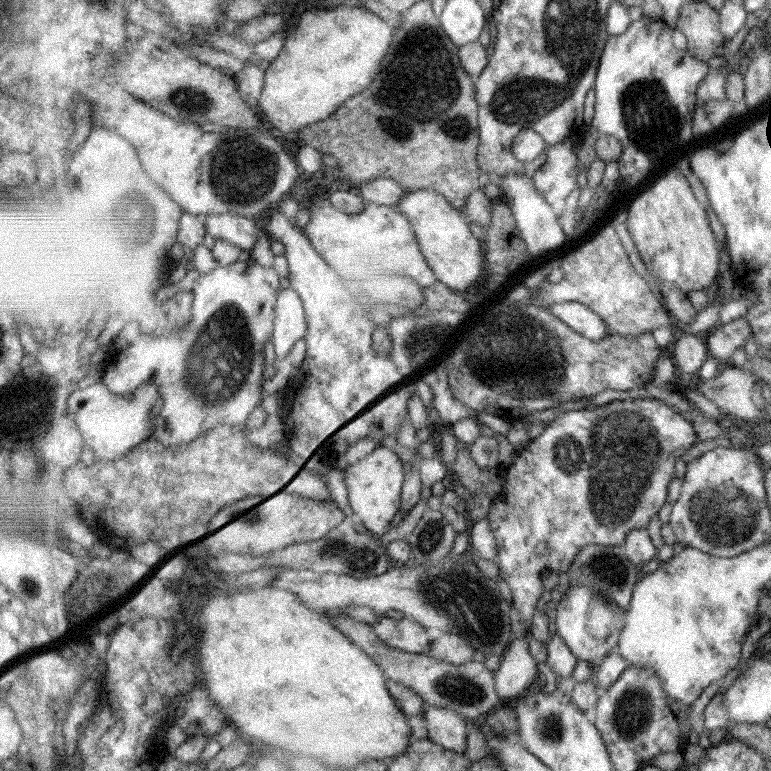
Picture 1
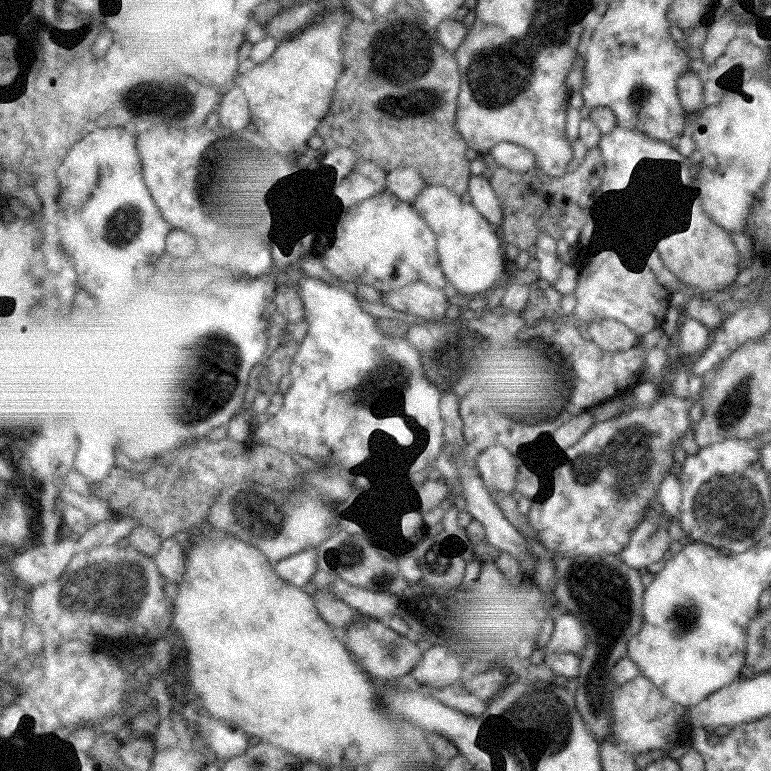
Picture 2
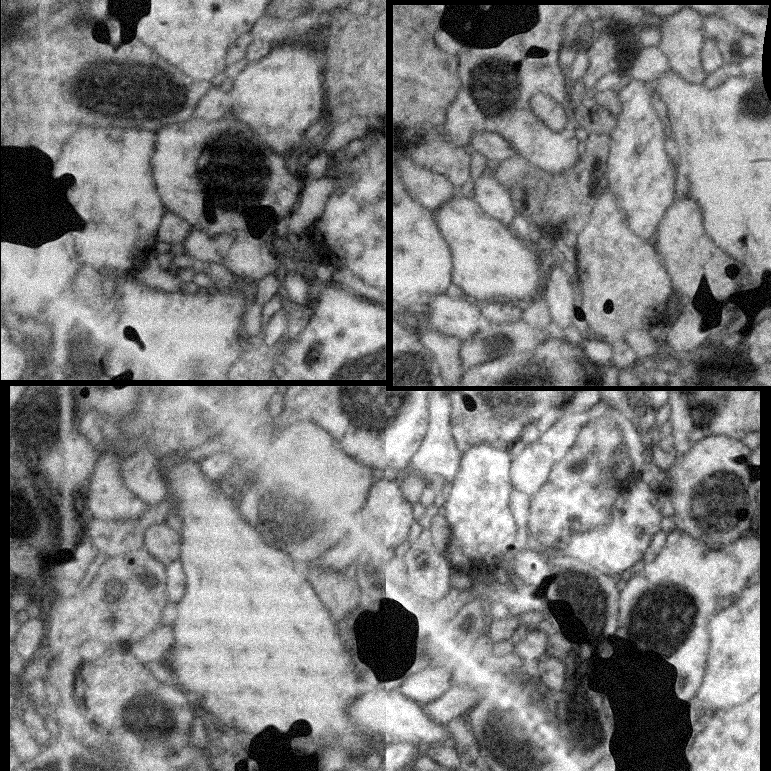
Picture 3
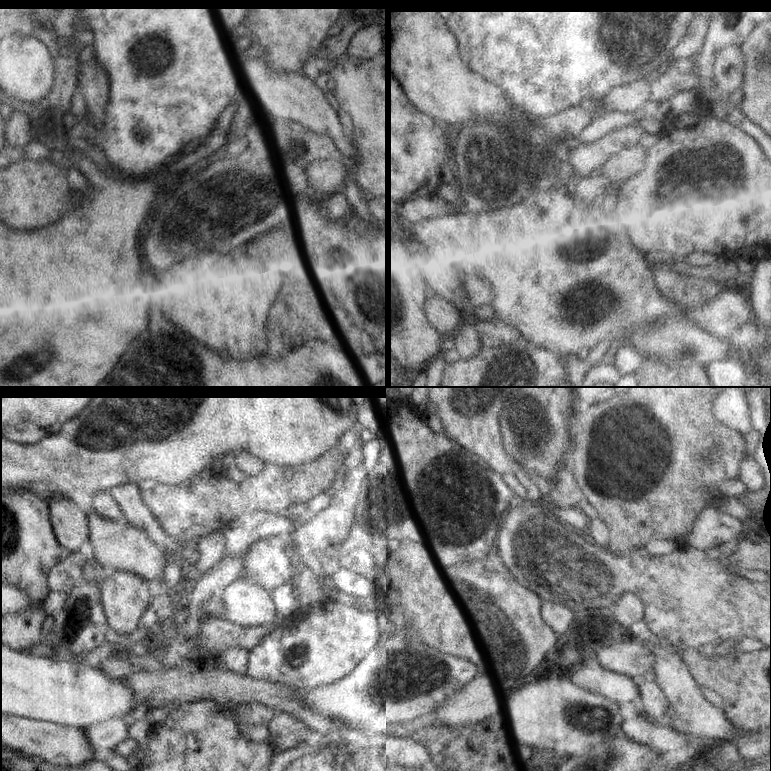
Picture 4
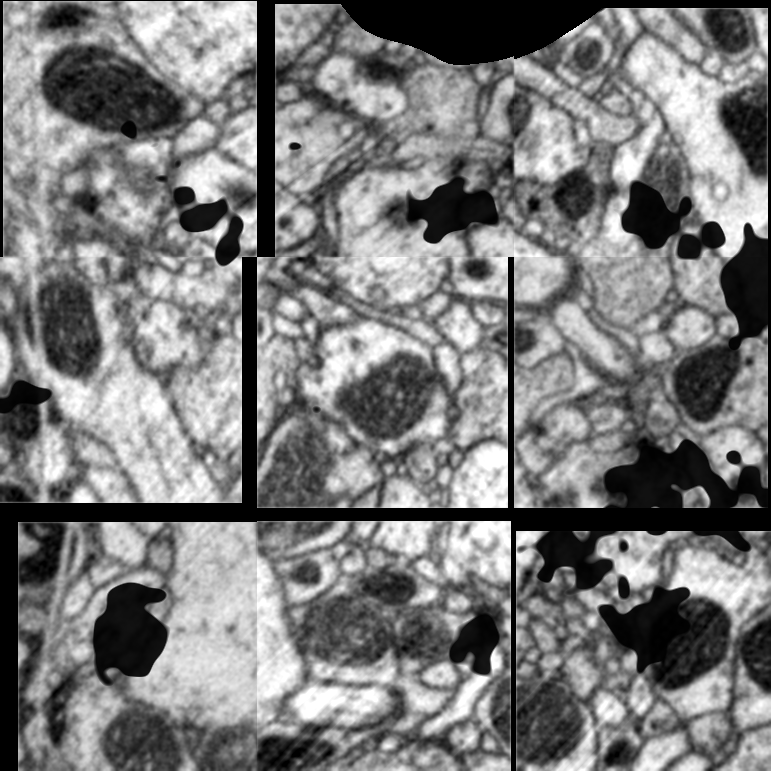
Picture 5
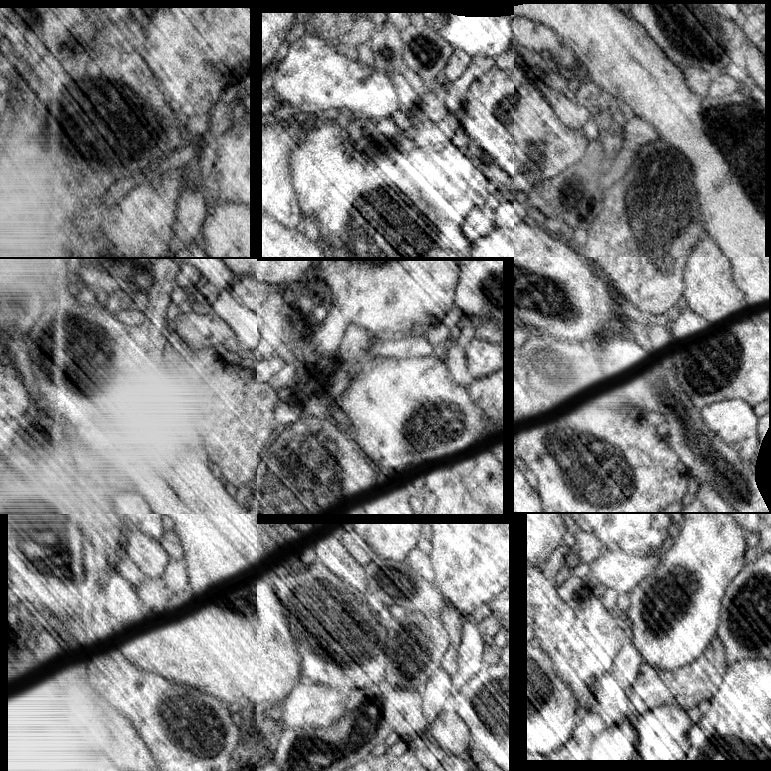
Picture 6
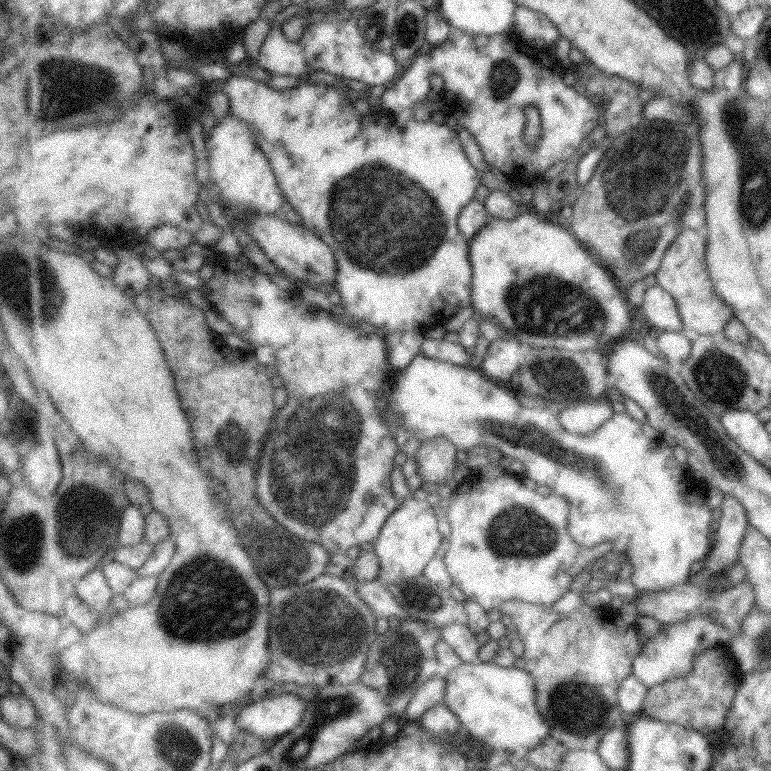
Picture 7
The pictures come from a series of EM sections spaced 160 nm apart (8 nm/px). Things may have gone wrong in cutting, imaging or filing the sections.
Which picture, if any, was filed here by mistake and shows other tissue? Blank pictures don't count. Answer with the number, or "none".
4

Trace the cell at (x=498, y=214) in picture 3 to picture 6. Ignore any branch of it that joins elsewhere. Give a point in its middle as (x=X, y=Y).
(x=511, y=215)

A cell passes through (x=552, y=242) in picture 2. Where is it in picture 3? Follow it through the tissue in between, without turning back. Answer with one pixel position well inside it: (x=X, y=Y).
(x=561, y=293)

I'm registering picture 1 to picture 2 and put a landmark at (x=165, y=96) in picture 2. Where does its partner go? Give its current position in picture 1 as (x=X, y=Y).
(x=168, y=90)

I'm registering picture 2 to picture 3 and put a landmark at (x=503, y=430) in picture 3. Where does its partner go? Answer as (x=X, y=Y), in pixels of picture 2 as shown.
(x=522, y=431)

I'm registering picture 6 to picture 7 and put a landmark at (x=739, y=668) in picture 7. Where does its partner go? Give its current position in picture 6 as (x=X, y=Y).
(x=736, y=640)

